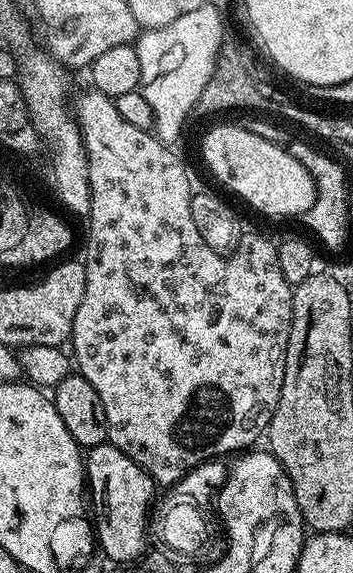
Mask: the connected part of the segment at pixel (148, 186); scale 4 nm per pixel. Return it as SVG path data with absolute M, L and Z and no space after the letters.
M87 89L83 95L74 99L72 115L82 134L82 143L86 147L88 181L91 183L91 213L88 218L90 236L86 239L86 284L84 297L80 301L80 309L76 309L76 321L72 321L72 329L68 340L74 346L72 359L76 364L77 374L83 375L92 384L92 389L100 393L100 401L104 405L106 418L106 438L120 453L124 453L136 465L145 467L155 484L173 485L184 478L194 467L210 459L233 456L255 446L258 438L263 438L269 428L272 413L276 413L276 405L280 401L280 389L284 385L284 369L286 368L286 350L292 325L292 301L294 287L284 281L284 273L280 273L280 261L275 240L265 234L259 239L246 239L242 243L242 251L230 259L230 263L222 263L217 251L208 249L203 237L200 237L196 224L192 221L192 212L188 201L192 194L190 175L182 164L180 156L157 135L144 129L136 129L129 121L120 117L120 109L116 109L110 96L93 89Z

